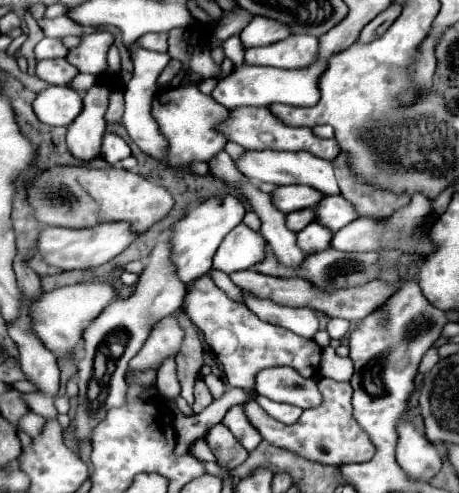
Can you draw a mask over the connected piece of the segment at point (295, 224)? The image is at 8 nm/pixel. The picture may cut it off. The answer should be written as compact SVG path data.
M301 209L301 211L295 211L295 213L287 215L287 227L295 229L295 231L301 231L303 227L307 227L315 219L317 219L315 209Z

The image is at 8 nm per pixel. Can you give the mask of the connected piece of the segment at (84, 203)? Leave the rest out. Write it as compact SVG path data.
M53 167L31 181L29 201L35 209L35 219L43 225L59 227L91 227L109 221L129 221L135 231L143 233L153 223L161 221L173 209L173 197L163 187L139 173L127 169L87 169L87 167Z

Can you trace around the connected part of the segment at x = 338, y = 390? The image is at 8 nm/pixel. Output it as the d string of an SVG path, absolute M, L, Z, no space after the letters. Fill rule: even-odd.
M321 379L319 391L323 395L323 405L319 405L315 409L307 409L295 425L283 425L279 421L273 421L273 417L269 417L267 413L263 413L263 409L259 409L257 401L247 401L243 405L245 415L265 441L269 441L275 447L289 449L305 459L319 461L325 465L371 461L371 457L375 455L375 447L371 445L371 439L367 437L367 433L353 419L353 405L351 405L353 389L351 389L351 385L331 381L331 379Z

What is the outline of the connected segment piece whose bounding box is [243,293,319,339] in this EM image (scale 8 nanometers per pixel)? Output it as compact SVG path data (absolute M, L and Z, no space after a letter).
M243 293L243 297L245 297L247 309L257 313L263 321L285 327L285 329L293 331L295 335L311 339L319 329L317 313L311 307L285 307L285 305L277 305L273 301L251 297L245 293Z

